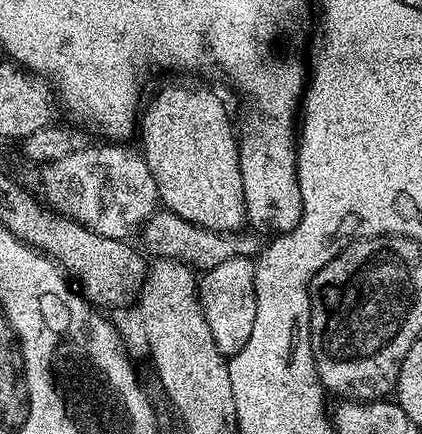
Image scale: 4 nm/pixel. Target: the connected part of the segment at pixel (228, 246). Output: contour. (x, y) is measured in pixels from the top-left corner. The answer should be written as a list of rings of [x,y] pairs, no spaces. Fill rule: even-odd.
[[[157,211],[142,225],[144,231],[143,248],[153,258],[166,261],[181,261],[193,271],[207,271],[226,263],[226,259],[260,256],[262,237],[256,231],[237,231],[234,233],[215,233],[213,229],[203,229],[200,225],[190,223],[178,215],[167,211]]]

